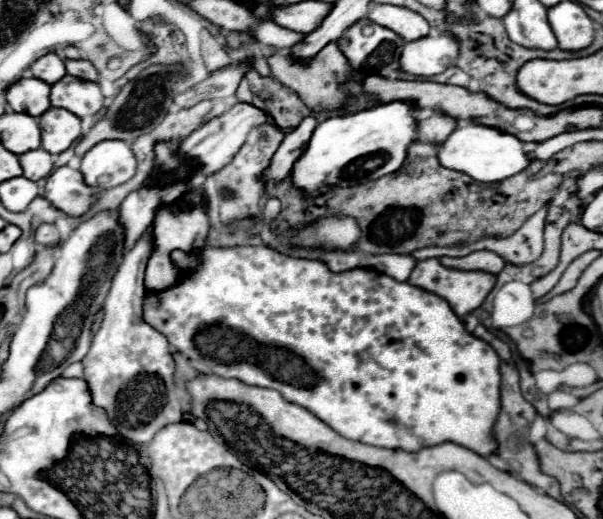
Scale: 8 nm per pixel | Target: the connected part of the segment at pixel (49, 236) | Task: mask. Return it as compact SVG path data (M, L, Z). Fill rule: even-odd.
M41 223L35 231L35 243L37 245L57 245L61 241L61 235L53 223Z

